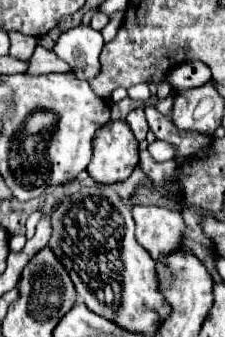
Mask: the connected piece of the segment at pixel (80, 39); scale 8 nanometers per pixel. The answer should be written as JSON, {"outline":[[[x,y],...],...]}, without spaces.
{"outline":[[[78,25],[60,35],[54,53],[66,63],[70,63],[76,77],[90,79],[100,71],[98,57],[102,47],[104,39],[100,31],[92,29],[90,25]]]}

